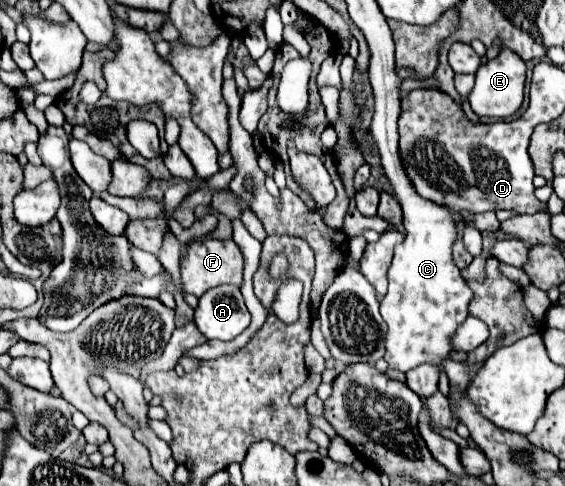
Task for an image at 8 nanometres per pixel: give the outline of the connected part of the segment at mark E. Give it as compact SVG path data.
M501 50L495 60L489 60L477 70L477 80L469 92L469 104L477 116L495 116L509 118L523 104L523 86L525 86L525 62L511 50Z

